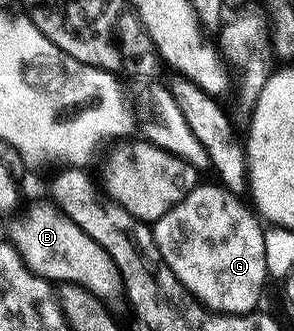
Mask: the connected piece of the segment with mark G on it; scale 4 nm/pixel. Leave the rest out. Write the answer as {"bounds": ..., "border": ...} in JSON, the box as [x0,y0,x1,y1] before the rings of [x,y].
{"bounds":[153,183,267,315],"border":[[[212,183],[196,185],[153,225],[157,249],[181,285],[207,310],[220,315],[249,315],[258,308],[255,306],[267,283],[265,227],[240,196]]]}

